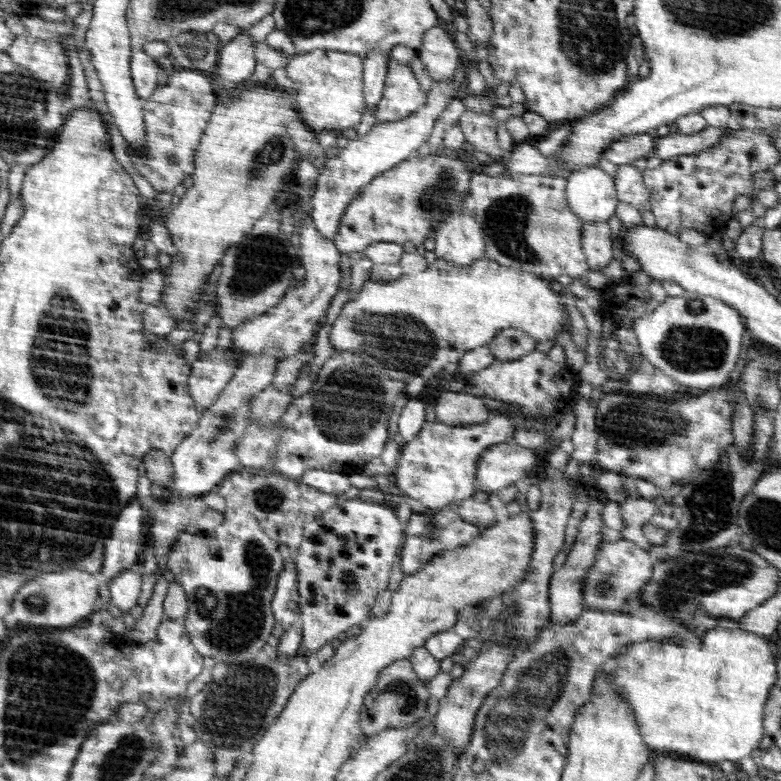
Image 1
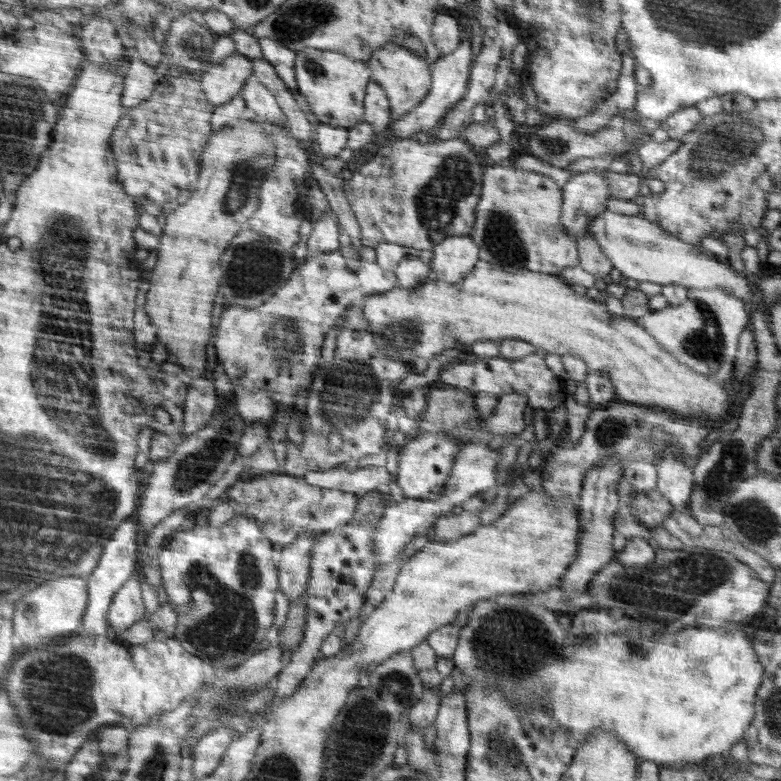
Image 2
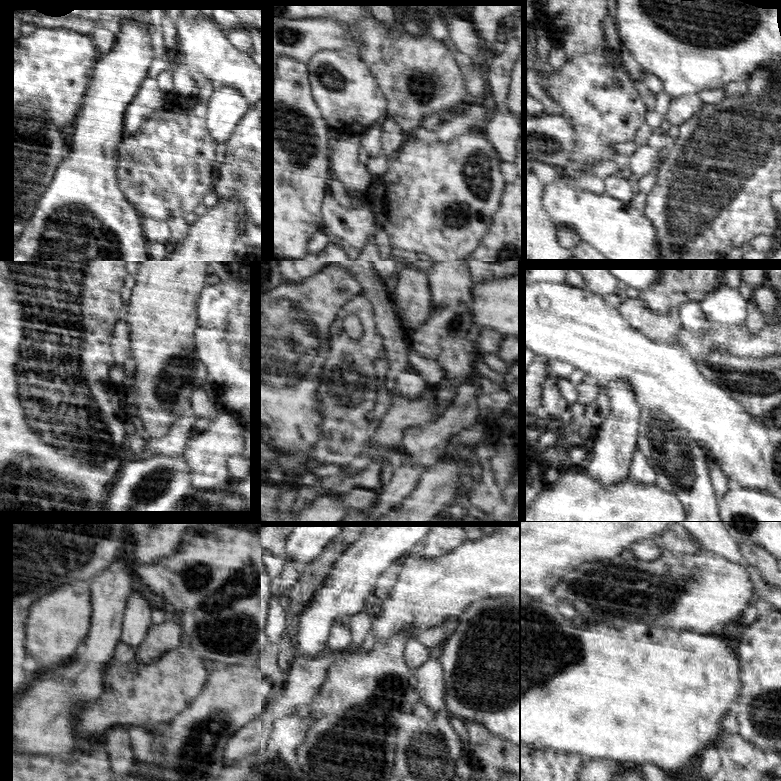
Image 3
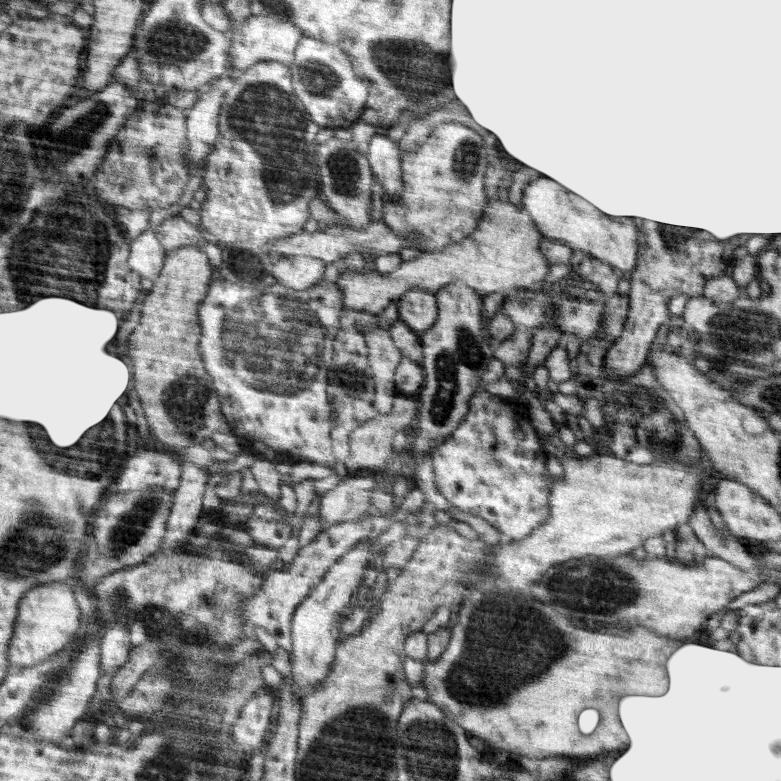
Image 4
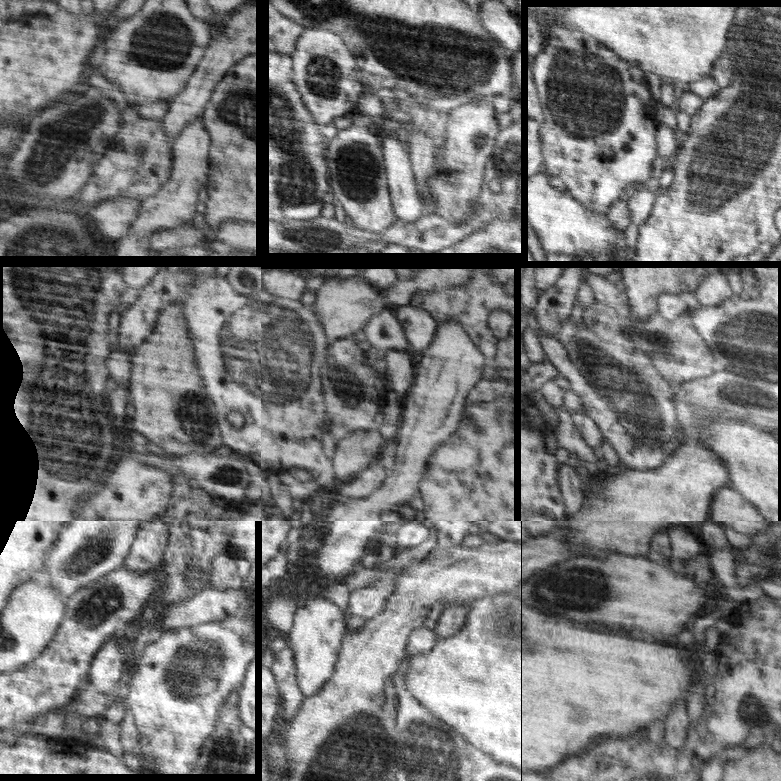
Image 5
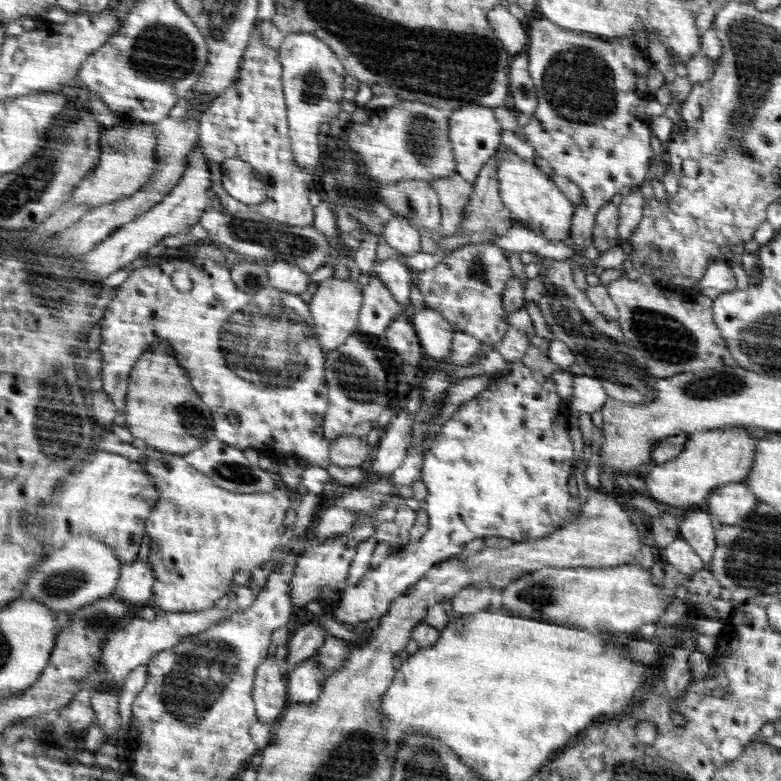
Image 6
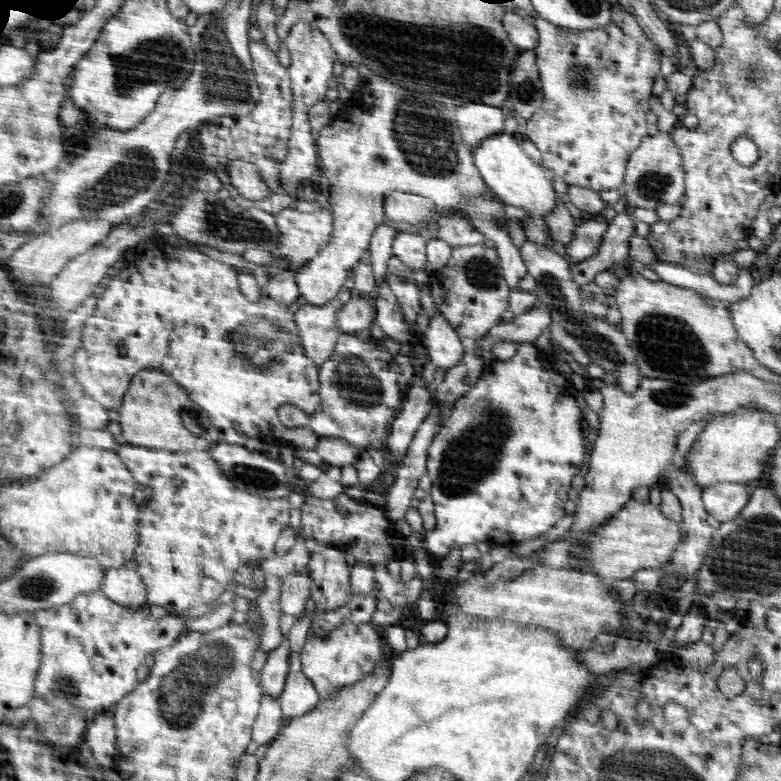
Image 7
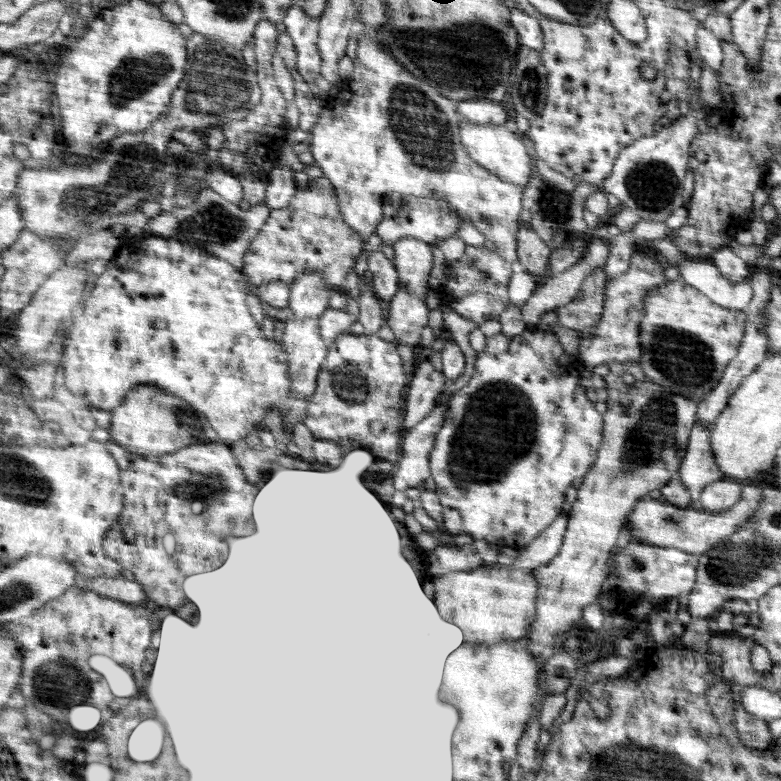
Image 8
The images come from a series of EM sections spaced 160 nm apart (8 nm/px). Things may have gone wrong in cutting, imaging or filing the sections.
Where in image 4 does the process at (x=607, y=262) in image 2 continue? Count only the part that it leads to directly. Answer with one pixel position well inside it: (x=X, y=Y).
(x=582, y=265)

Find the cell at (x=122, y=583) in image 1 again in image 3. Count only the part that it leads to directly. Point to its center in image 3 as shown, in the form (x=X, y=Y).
(x=138, y=620)

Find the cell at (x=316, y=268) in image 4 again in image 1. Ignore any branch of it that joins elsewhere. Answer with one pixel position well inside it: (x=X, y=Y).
(x=341, y=180)

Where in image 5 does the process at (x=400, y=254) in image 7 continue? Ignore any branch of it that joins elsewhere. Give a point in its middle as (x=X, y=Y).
(x=407, y=205)

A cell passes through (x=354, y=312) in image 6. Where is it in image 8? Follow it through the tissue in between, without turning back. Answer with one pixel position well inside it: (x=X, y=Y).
(x=306, y=350)

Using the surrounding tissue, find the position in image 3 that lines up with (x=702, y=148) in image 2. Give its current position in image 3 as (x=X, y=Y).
(x=707, y=146)

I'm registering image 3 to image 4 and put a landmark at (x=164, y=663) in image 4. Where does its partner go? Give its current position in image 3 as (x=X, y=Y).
(x=177, y=666)

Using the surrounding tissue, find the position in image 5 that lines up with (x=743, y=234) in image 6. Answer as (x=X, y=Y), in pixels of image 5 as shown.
(x=750, y=241)

